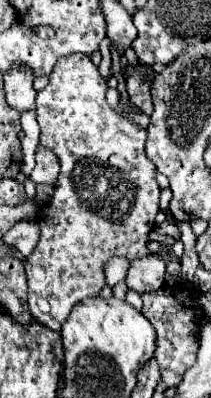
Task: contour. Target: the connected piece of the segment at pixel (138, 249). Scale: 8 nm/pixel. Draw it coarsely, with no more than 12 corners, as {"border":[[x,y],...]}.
{"border":[[88,55],[36,97],[60,157],[24,259],[32,317],[60,331],[140,259],[160,211],[146,129]]}

